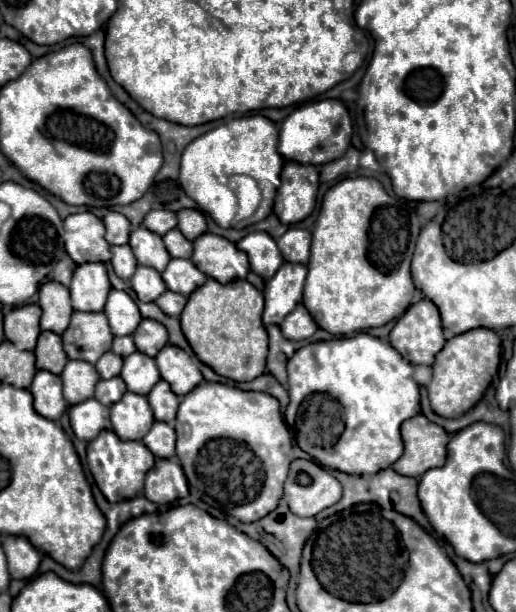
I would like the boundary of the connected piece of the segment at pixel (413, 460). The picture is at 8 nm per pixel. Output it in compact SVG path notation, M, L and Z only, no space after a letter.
M417 414L401 424L401 438L405 452L391 466L397 474L419 478L427 470L445 464L449 434L435 422L429 422L423 414Z

